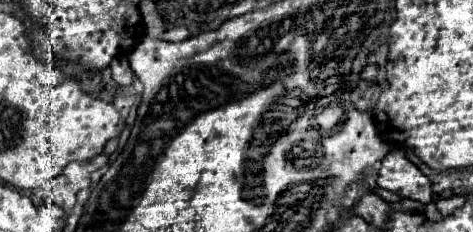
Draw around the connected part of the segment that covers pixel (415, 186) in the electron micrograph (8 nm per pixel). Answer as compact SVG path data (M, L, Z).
M390 150L384 156L376 184L420 204L428 204L432 200L430 180L406 158L404 150Z

